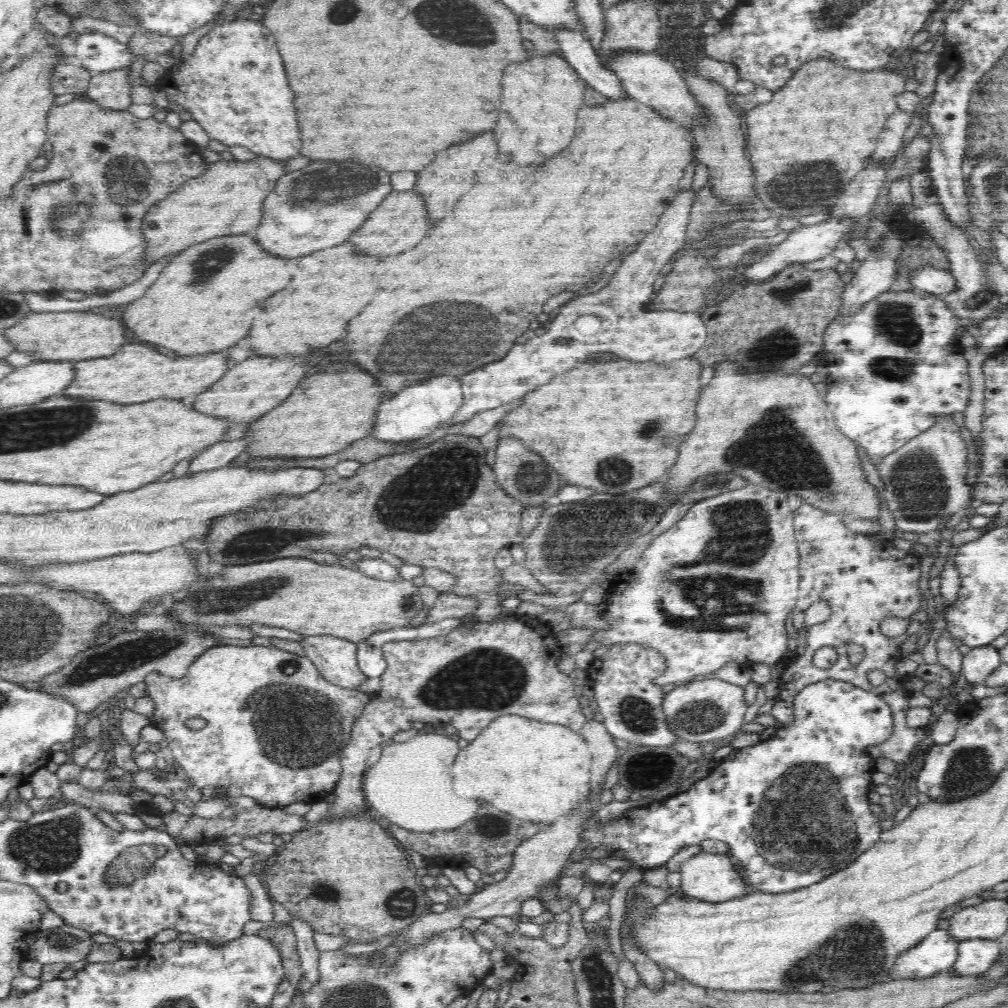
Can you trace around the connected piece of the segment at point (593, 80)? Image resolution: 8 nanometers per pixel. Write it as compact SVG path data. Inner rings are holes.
M554 28L553 33L560 43L563 57L588 86L611 100L629 98L621 80L614 71L603 66L592 43L584 35L566 28Z

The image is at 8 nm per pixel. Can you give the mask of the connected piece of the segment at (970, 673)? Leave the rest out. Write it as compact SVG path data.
M990 645L972 647L963 656L962 676L970 685L982 684L992 674L992 671L1002 663L1000 651L997 648Z

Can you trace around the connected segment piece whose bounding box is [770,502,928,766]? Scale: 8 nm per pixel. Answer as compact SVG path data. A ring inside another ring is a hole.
M796 502L793 511L793 527L795 538L800 553L800 582L799 594L792 618L795 628L806 630L806 650L802 656L795 653L793 659L785 659L783 673L778 678L779 694L775 699L770 713L778 719L783 726L793 722L793 702L796 694L806 686L824 679L843 680L854 686L877 694L890 705L894 717L893 730L890 737L882 744L870 746L866 752L874 760L888 758L904 766L912 758L914 748L922 742L928 733L927 728L908 728L906 715L910 706L907 698L912 691L906 687L907 677L900 677L895 673L896 663L902 658L899 652L904 640L918 632L923 612L926 608L924 596L920 593L918 580L920 580L920 557L912 552L896 550L890 542L872 542L864 534L846 528L842 518L837 514L818 510L810 504ZM818 600L826 600L832 606L834 618L804 626L804 611ZM882 618L910 618L911 623L907 631L897 637L886 637L880 631ZM854 642L862 647L865 654L857 667L852 667L846 651L847 643ZM824 646L832 646L838 652L838 658L833 667L820 669L814 666L813 656L817 650ZM870 670L881 670L886 675L886 680L879 687L868 681L866 675Z

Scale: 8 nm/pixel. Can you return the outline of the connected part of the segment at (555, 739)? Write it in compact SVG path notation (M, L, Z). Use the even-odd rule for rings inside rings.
M508 714L490 721L478 738L469 743L464 750L460 750L456 762L450 766L450 773L454 774L454 790L458 790L458 794L466 794L468 798L486 800L486 803L512 818L548 826L578 810L591 795L592 750L582 735L567 726Z

